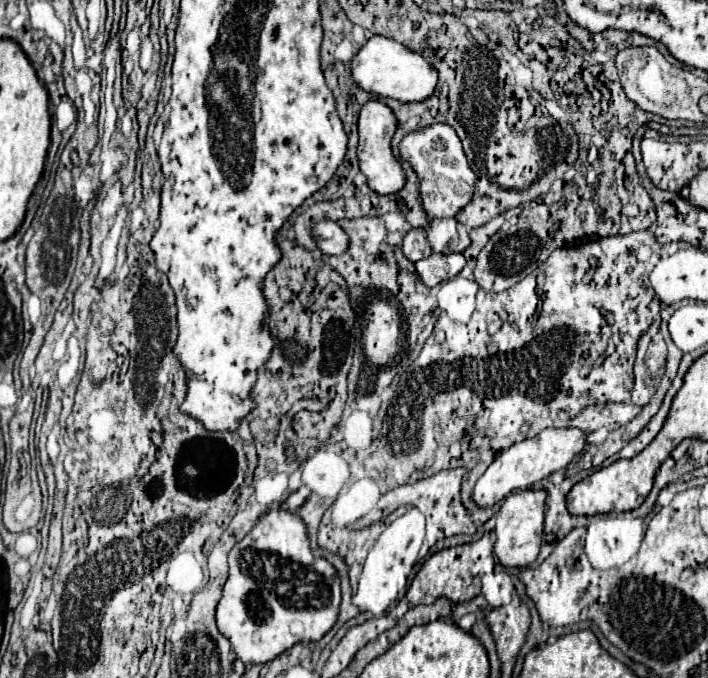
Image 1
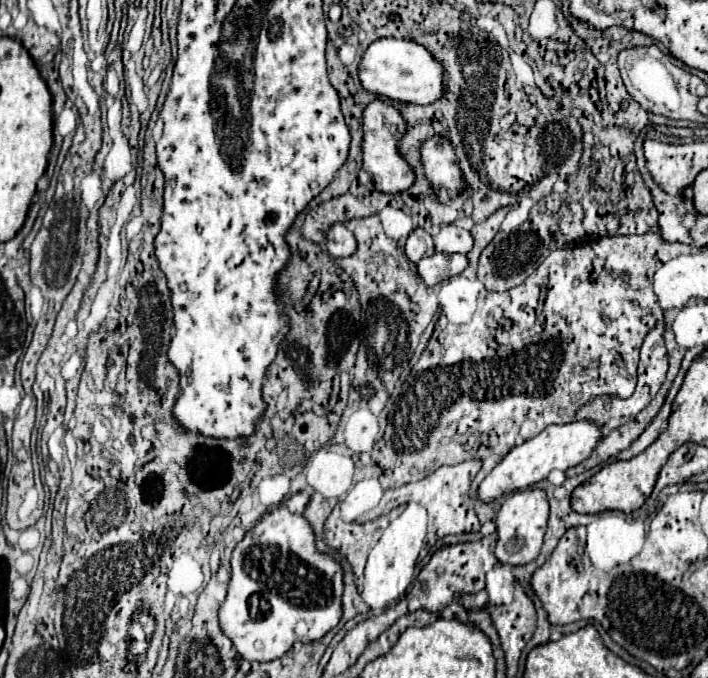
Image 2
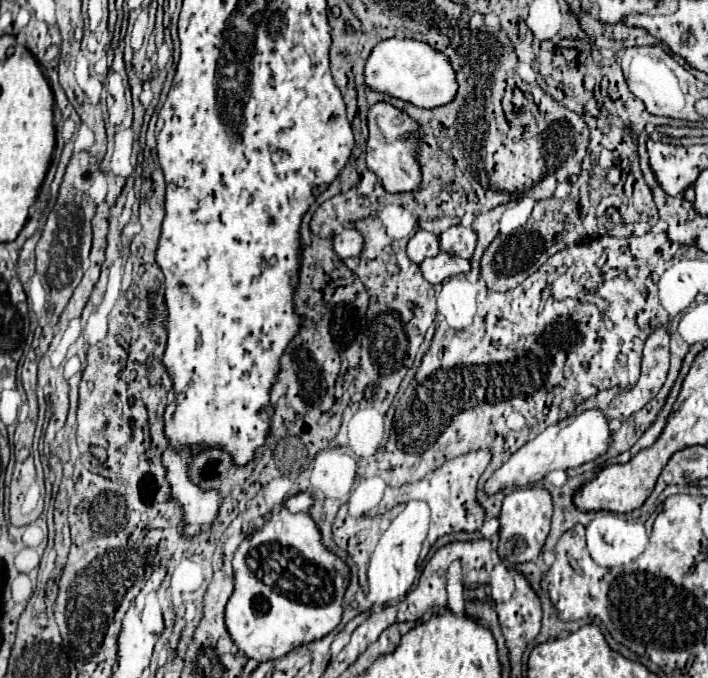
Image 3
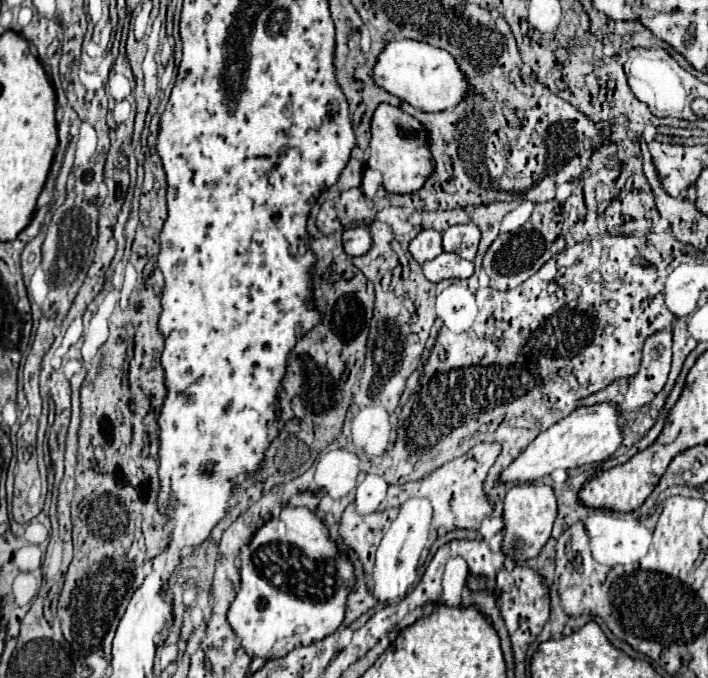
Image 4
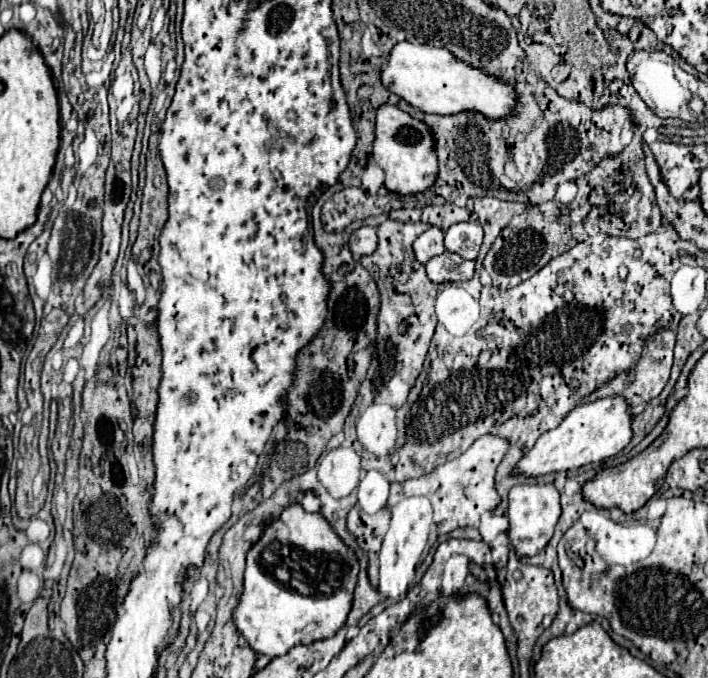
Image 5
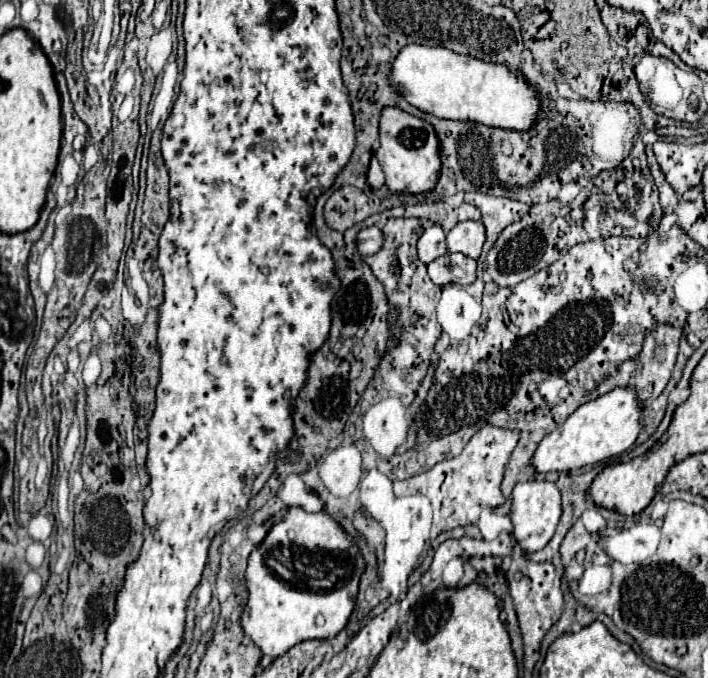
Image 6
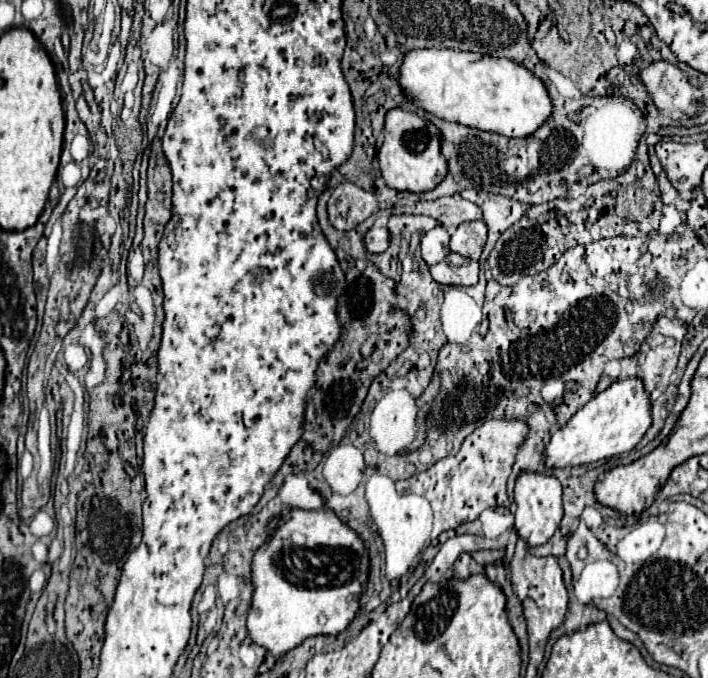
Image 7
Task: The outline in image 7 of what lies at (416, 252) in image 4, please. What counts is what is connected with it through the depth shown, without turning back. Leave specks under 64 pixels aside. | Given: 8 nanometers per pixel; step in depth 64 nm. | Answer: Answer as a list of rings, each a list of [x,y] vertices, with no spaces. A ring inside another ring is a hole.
[[[440,226],[428,230],[428,232],[422,236],[420,248],[422,248],[422,258],[424,258],[424,262],[426,262],[428,266],[440,262],[440,260],[450,252],[448,240],[450,240],[448,230],[446,230],[446,228],[440,228]]]

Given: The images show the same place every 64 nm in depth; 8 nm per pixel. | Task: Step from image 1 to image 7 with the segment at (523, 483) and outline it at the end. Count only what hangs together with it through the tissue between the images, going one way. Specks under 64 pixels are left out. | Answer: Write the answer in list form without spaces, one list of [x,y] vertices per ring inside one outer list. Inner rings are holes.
[[[636,378],[614,382],[610,388],[594,396],[582,406],[560,430],[552,434],[544,448],[544,466],[550,468],[572,468],[582,464],[594,464],[598,460],[630,452],[644,436],[652,422],[650,396]]]

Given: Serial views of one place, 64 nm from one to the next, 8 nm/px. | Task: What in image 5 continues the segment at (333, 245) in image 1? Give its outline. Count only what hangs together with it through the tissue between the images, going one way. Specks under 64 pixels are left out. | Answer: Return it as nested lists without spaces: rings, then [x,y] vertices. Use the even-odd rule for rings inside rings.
[[[370,226],[358,228],[356,232],[350,234],[350,240],[348,240],[348,246],[350,246],[354,258],[372,254],[376,250],[376,244],[378,244],[378,236],[376,236],[376,230]]]

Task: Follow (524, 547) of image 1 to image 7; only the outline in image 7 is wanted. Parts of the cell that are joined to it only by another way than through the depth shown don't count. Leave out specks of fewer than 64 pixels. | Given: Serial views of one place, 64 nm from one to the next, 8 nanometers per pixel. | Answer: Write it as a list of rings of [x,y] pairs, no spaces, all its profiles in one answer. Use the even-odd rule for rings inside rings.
[[[524,472],[524,474],[520,474],[520,480],[516,480],[514,502],[516,502],[514,526],[516,526],[518,536],[530,548],[548,542],[562,520],[562,486],[560,486],[560,482],[548,474]]]

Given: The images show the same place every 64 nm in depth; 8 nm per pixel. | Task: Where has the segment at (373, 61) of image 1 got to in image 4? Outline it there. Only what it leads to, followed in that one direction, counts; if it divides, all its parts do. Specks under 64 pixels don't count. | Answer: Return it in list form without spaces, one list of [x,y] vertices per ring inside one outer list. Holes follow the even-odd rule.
[[[416,40],[388,42],[372,68],[372,78],[376,86],[424,112],[454,108],[468,94],[468,82],[464,80],[464,74],[460,72],[456,60],[452,60],[452,56],[442,48],[434,48],[426,42]]]

